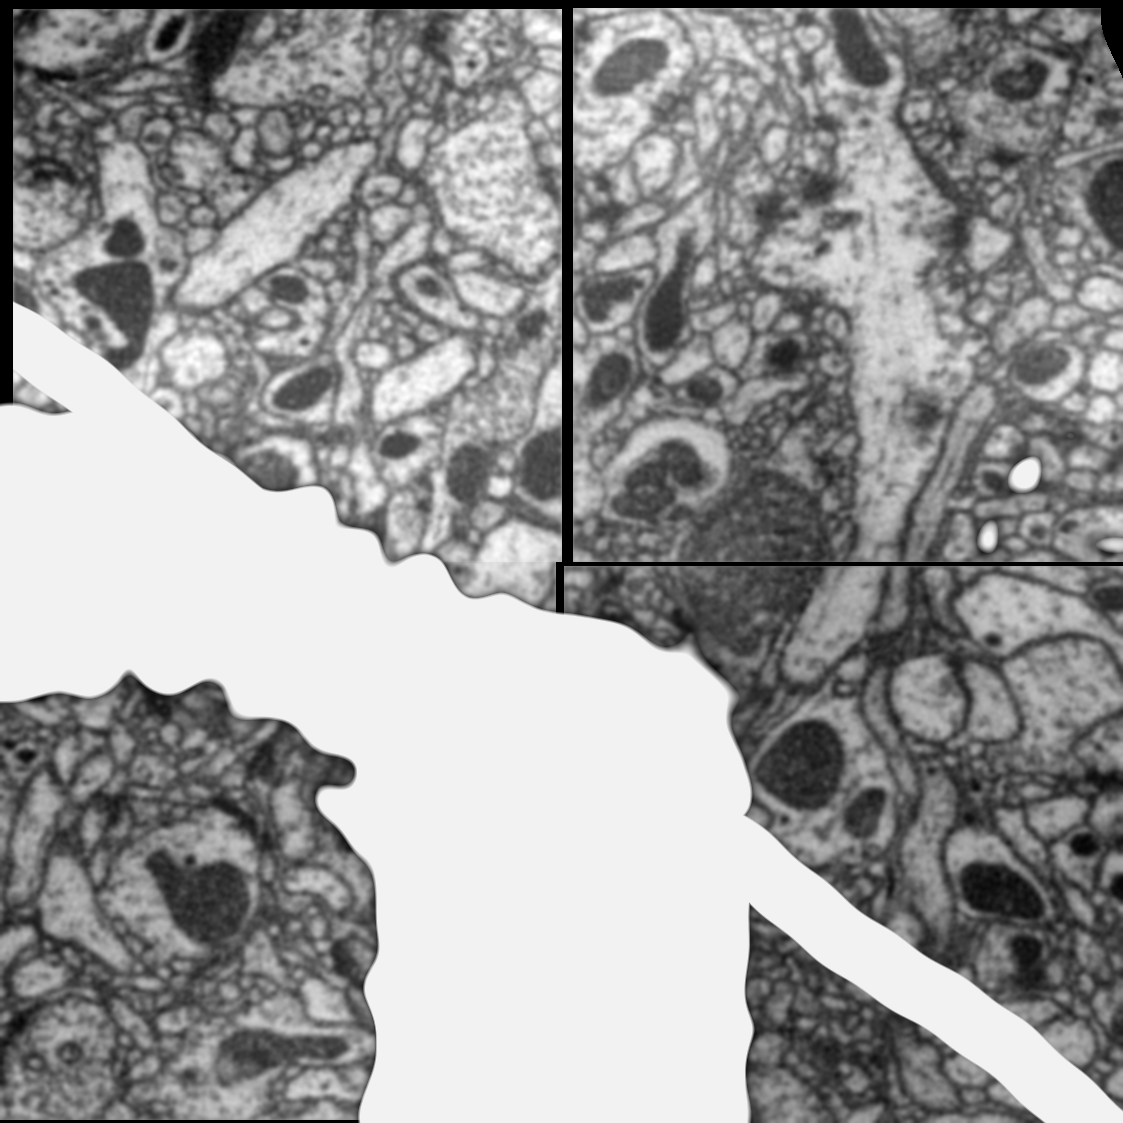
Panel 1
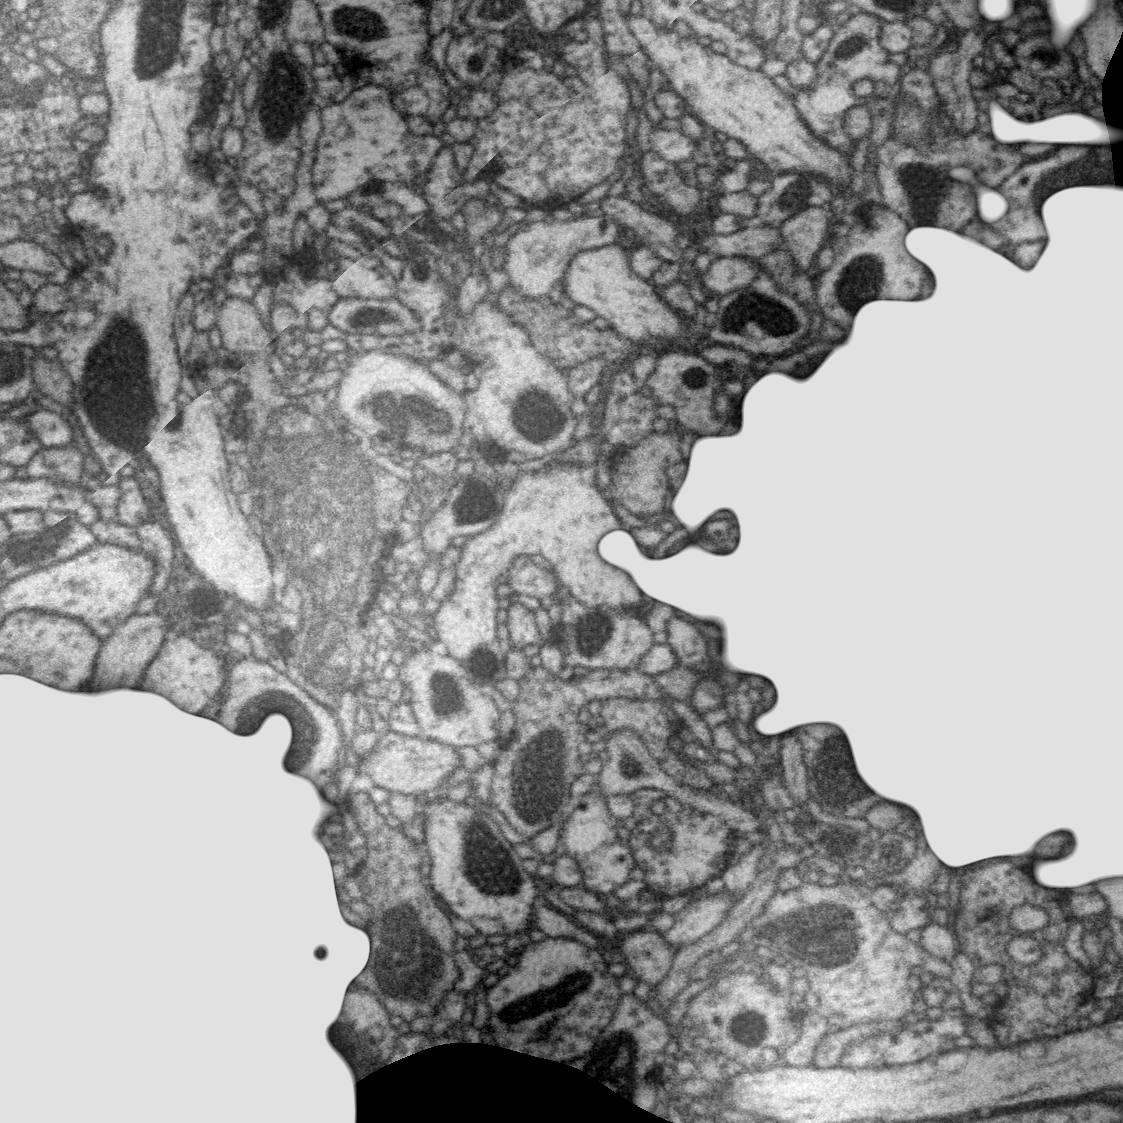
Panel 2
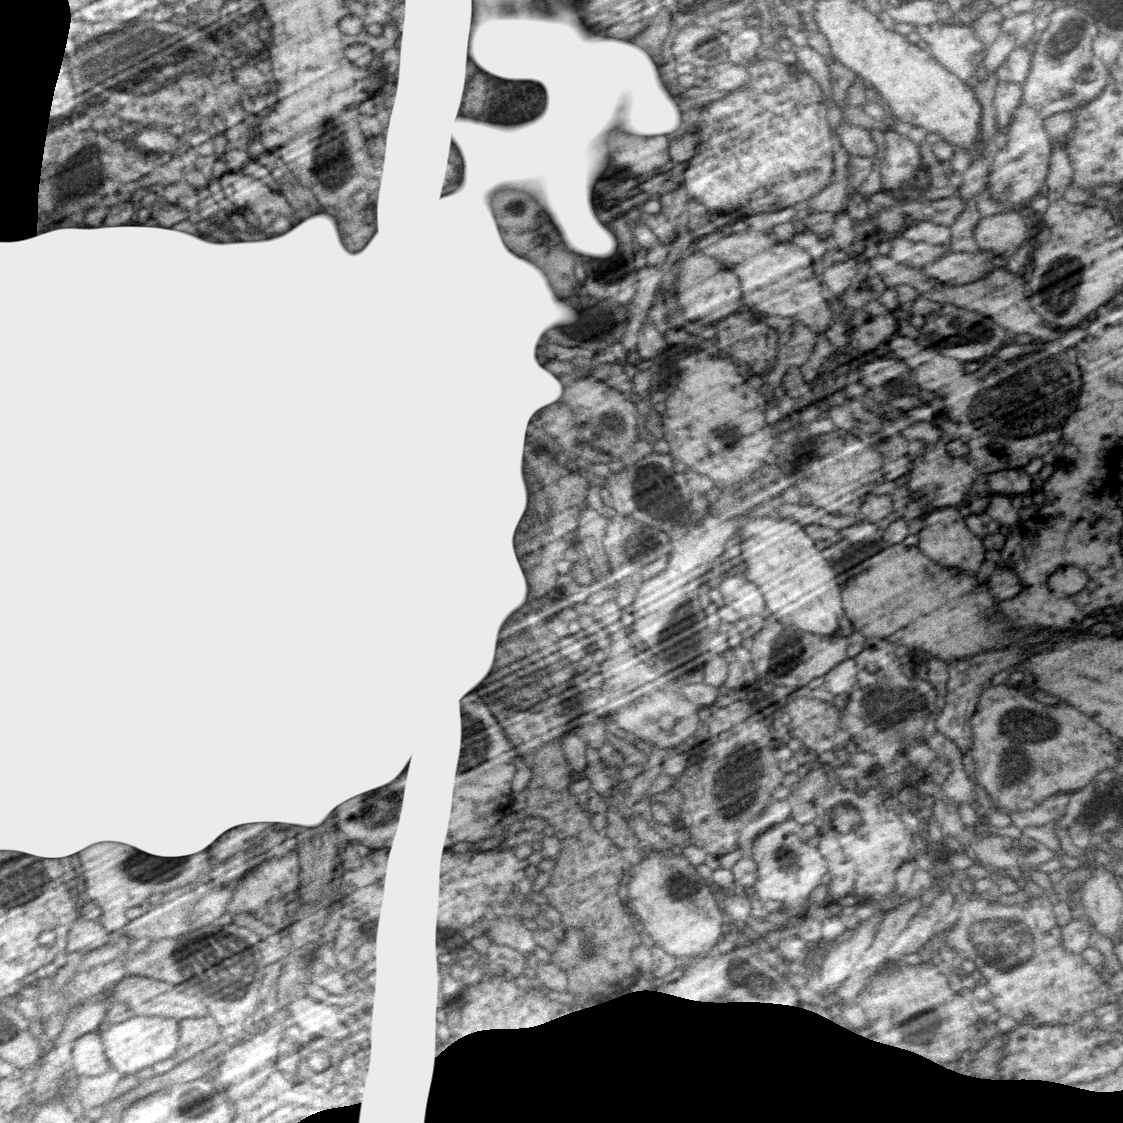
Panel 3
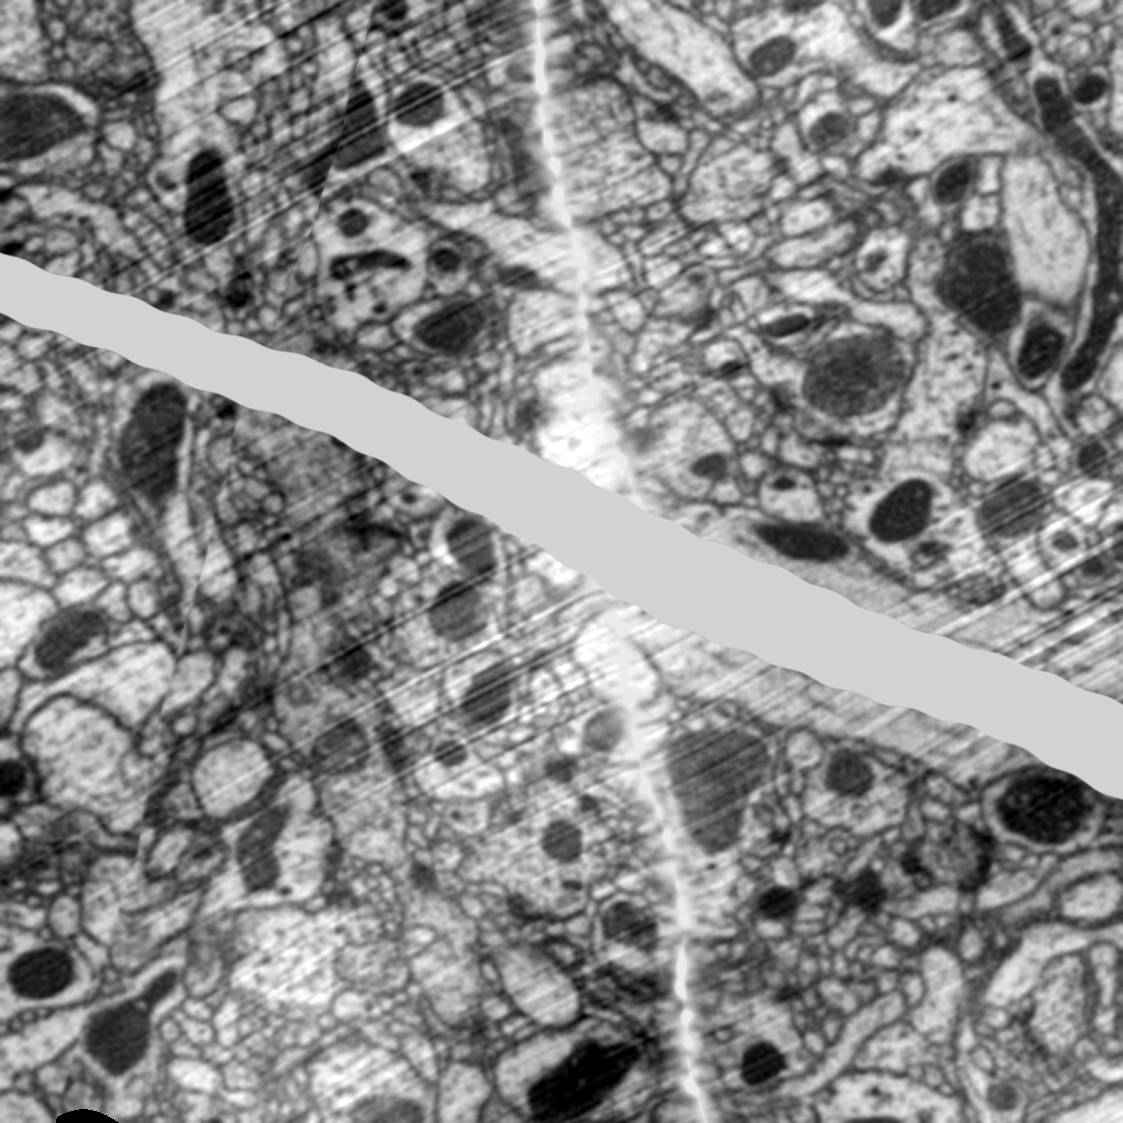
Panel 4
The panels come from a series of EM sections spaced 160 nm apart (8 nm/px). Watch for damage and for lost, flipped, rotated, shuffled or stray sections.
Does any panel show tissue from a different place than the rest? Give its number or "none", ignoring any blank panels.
none

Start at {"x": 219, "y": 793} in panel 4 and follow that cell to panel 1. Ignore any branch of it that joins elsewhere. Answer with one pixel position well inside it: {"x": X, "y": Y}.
{"x": 926, "y": 697}

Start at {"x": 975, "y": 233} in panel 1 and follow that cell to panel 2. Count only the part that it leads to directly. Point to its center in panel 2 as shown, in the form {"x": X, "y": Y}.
{"x": 27, "y": 255}

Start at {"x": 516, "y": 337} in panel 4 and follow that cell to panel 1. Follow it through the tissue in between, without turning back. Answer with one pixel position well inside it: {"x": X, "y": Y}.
{"x": 487, "y": 295}

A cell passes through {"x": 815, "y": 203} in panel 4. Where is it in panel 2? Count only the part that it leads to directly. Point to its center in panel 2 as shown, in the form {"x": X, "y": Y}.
{"x": 803, "y": 235}

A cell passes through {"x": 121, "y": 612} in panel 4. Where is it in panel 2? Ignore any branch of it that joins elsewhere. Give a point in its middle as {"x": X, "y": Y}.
{"x": 106, "y": 499}

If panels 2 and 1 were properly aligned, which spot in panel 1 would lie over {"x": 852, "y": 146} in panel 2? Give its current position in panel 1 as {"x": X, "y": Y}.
{"x": 203, "y": 238}

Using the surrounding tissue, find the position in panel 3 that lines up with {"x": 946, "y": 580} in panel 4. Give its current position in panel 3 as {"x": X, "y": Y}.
{"x": 1090, "y": 607}

